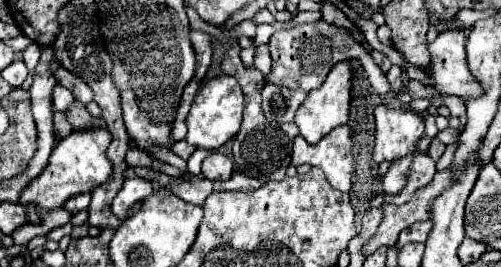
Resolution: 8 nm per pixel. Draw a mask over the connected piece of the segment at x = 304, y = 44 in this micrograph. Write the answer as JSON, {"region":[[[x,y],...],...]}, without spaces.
{"region":[[[314,22],[314,24],[302,24],[296,26],[294,30],[280,30],[270,38],[270,52],[272,52],[272,70],[266,76],[268,82],[274,82],[278,86],[284,88],[294,88],[294,90],[302,90],[302,92],[312,92],[316,88],[322,86],[322,82],[326,80],[328,72],[332,70],[332,66],[336,66],[342,60],[350,60],[356,58],[362,62],[364,70],[368,72],[368,80],[372,84],[372,88],[378,92],[378,96],[388,98],[390,96],[390,88],[388,88],[388,80],[382,74],[382,70],[374,64],[370,52],[366,52],[356,40],[354,36],[350,36],[350,32],[346,30],[338,30],[326,22]]]}

